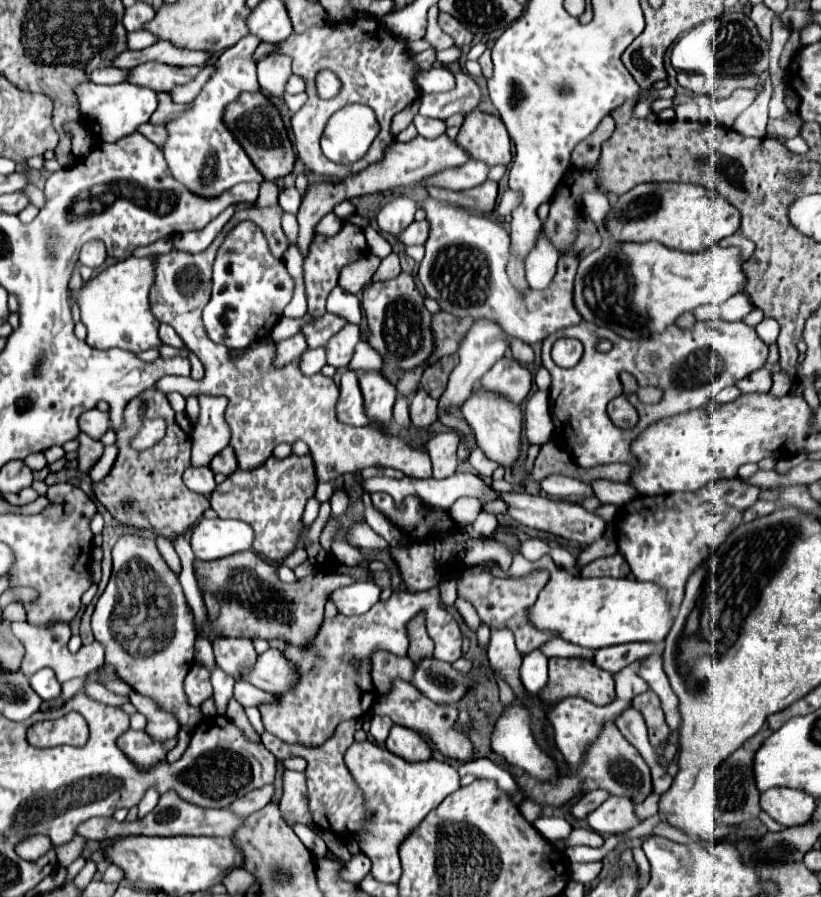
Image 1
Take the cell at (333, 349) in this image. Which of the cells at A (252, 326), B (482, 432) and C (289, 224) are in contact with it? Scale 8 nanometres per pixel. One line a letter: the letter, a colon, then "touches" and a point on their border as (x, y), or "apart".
A: apart
B: apart
C: apart

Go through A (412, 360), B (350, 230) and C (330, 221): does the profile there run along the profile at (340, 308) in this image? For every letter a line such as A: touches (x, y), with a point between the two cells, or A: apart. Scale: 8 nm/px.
A: touches (360, 304)
B: touches (327, 298)
C: apart

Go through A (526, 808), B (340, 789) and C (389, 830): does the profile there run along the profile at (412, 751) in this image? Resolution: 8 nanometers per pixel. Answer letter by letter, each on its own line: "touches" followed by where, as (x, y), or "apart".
A: apart
B: apart
C: touches (404, 758)

